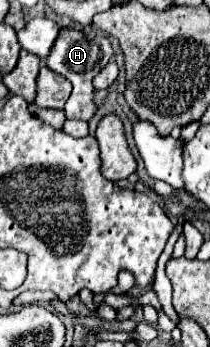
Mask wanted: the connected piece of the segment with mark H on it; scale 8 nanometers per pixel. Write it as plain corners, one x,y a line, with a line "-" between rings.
61,29
61,37
57,37
57,45
53,45
53,53
49,53
45,63
55,73
61,73
63,77
67,77
73,85
73,93
65,103
67,119
85,119
85,121
91,119
91,115
95,113
95,103
93,103
95,89
91,85
91,79
111,61
113,55
115,55
115,51
103,33

